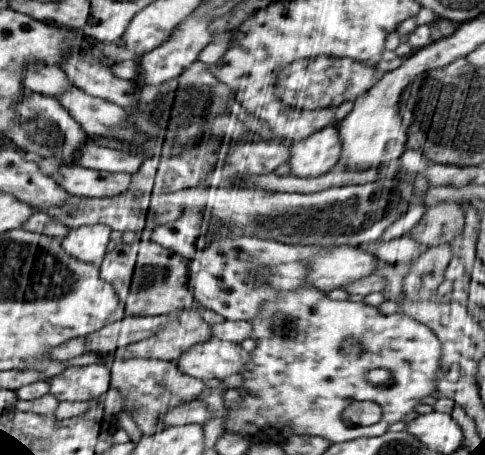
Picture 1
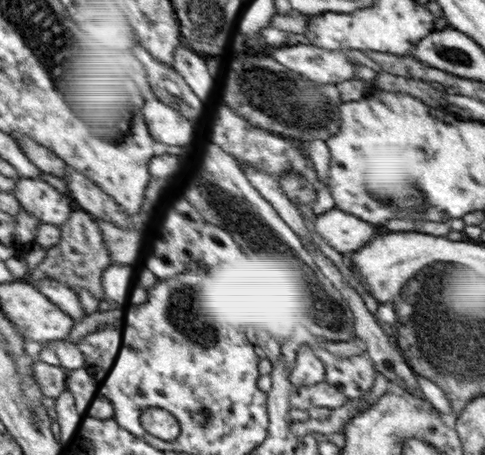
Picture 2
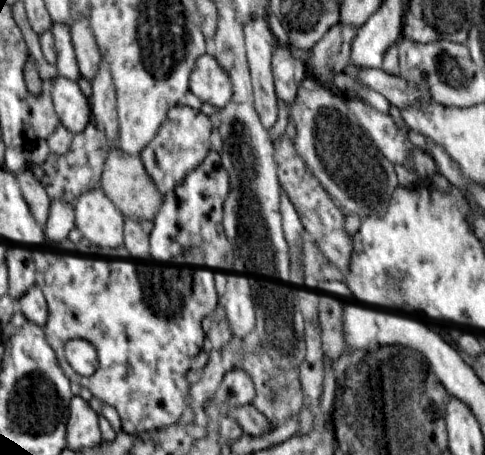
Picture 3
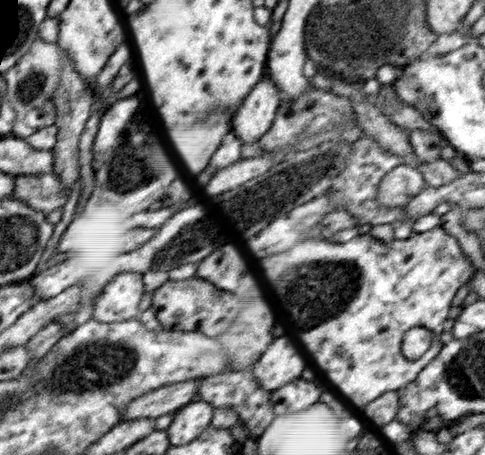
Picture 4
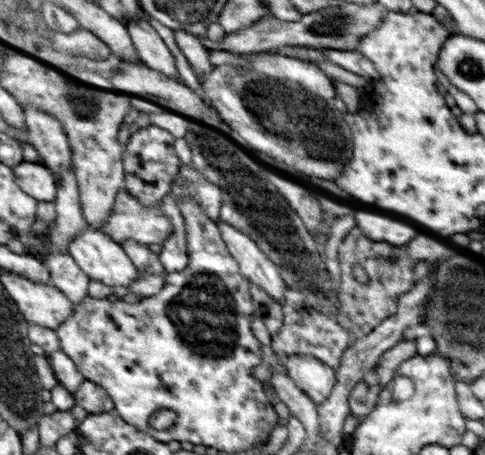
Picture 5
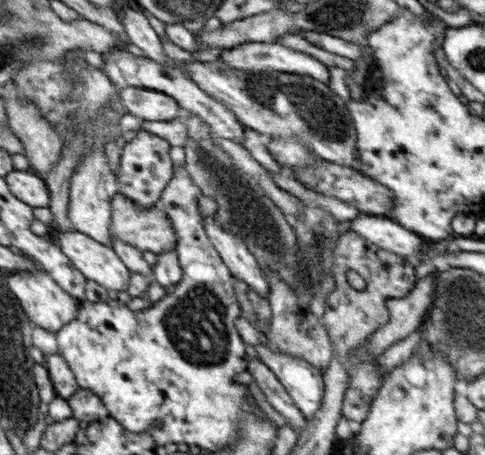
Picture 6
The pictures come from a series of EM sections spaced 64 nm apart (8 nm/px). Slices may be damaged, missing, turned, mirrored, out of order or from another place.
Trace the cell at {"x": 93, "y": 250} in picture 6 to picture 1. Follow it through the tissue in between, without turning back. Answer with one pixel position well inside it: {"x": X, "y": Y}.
{"x": 214, "y": 359}

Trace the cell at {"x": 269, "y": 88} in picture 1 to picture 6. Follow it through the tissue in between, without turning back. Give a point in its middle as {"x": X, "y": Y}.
{"x": 414, "y": 139}

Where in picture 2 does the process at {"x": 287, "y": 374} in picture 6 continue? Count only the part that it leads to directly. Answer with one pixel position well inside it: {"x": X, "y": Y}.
{"x": 308, "y": 371}

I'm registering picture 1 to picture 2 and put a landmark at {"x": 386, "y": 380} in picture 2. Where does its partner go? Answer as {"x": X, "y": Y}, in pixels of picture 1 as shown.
{"x": 462, "y": 193}

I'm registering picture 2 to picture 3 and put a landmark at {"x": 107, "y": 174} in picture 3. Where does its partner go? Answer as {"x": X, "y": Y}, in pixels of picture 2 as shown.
{"x": 115, "y": 244}

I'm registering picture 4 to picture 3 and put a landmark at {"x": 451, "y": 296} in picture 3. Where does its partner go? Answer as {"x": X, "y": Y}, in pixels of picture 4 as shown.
{"x": 206, "y": 18}

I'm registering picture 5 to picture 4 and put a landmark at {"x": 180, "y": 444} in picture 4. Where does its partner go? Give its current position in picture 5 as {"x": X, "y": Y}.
{"x": 14, "y": 178}

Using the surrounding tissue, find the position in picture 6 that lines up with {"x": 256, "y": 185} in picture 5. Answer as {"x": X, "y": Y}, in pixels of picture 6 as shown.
{"x": 249, "y": 192}

